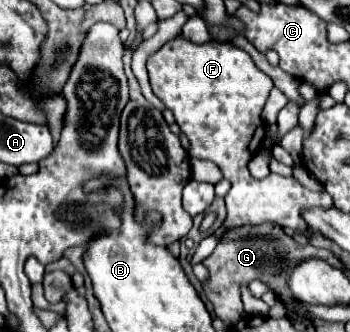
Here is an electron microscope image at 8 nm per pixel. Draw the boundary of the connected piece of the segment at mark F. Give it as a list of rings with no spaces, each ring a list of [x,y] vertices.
[[[183,36],[169,40],[163,44],[149,60],[147,60],[147,70],[149,70],[149,80],[153,94],[173,112],[175,122],[179,124],[181,132],[189,138],[189,154],[199,160],[211,160],[219,166],[223,172],[223,178],[231,182],[231,190],[225,196],[227,202],[227,220],[225,226],[239,226],[239,224],[261,224],[261,222],[275,222],[283,228],[293,228],[293,230],[305,230],[307,226],[303,224],[303,218],[299,212],[307,206],[323,204],[331,206],[333,200],[327,192],[311,192],[303,188],[294,177],[284,177],[271,173],[270,177],[257,180],[251,176],[247,164],[249,160],[263,148],[265,136],[267,136],[267,126],[261,118],[261,110],[267,102],[267,96],[273,88],[273,80],[261,72],[253,58],[241,50],[235,44],[215,44],[215,42],[205,42],[205,44],[195,44]]]

